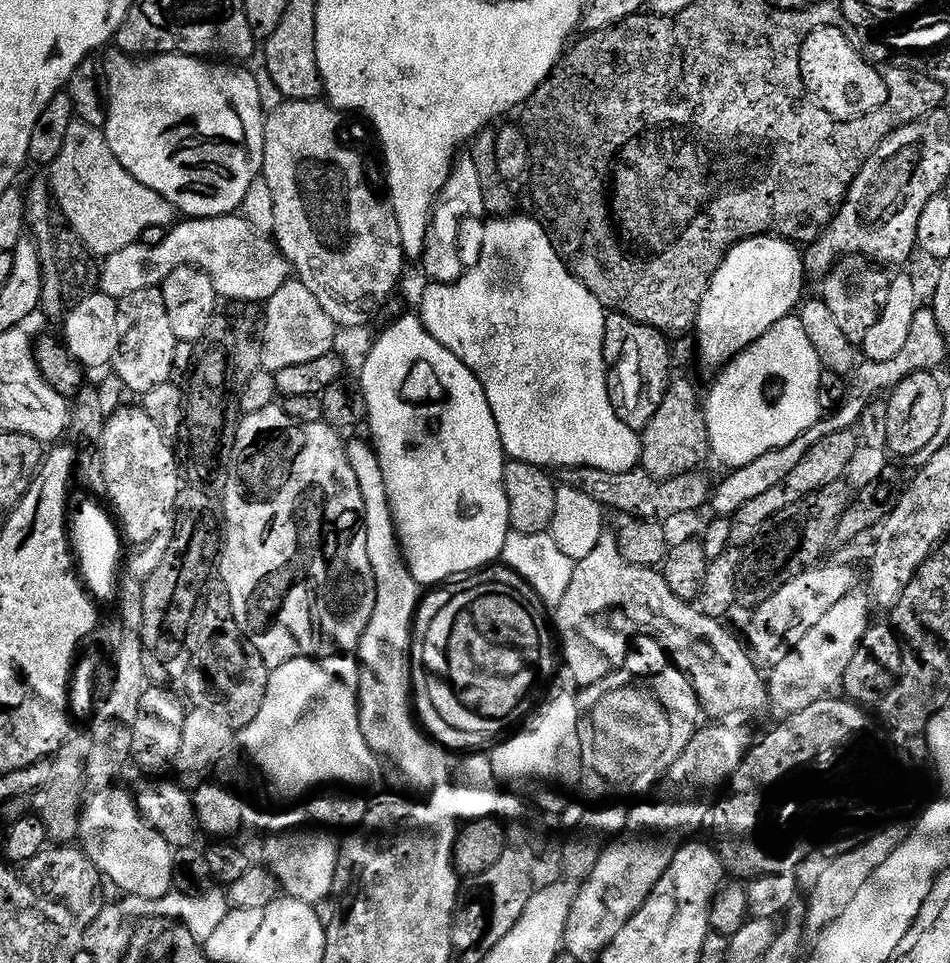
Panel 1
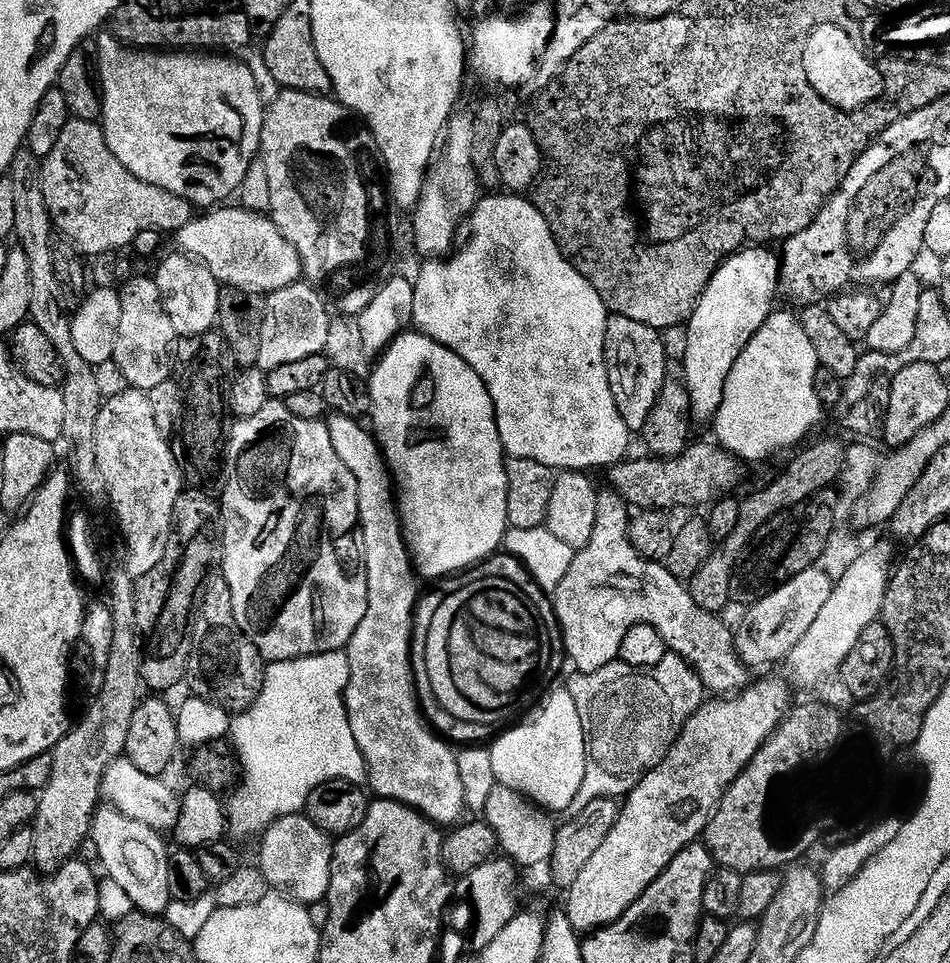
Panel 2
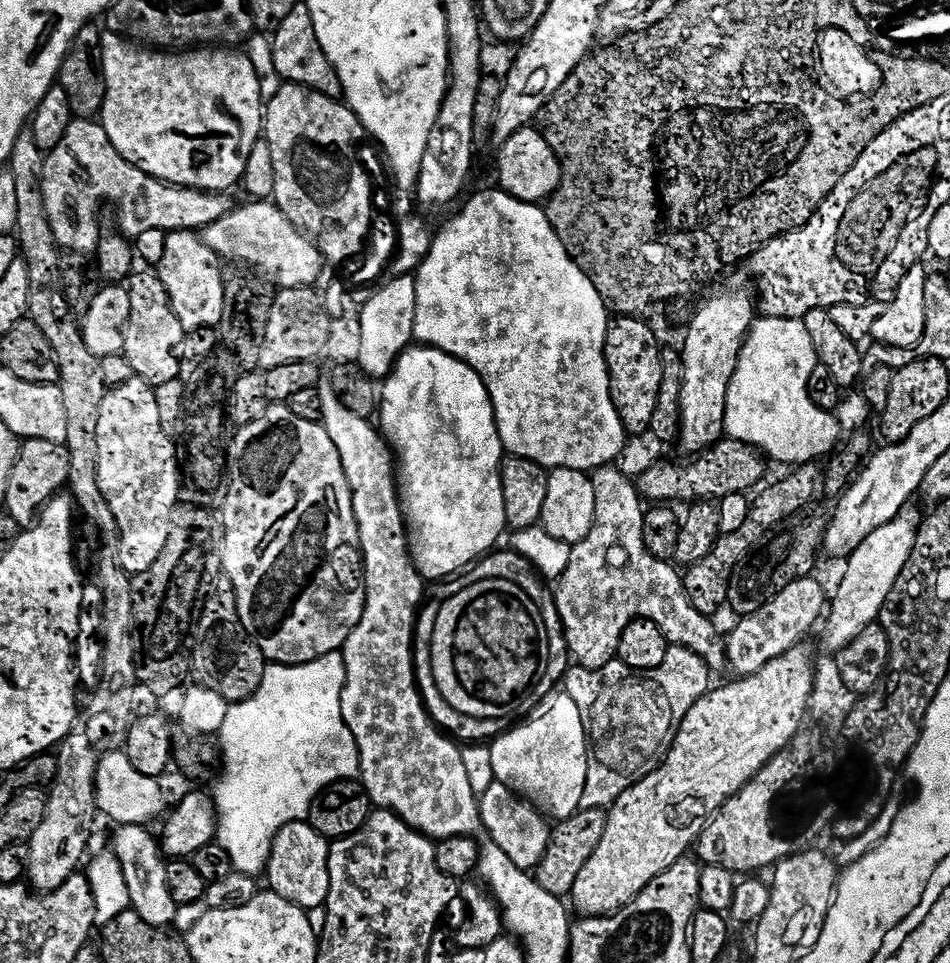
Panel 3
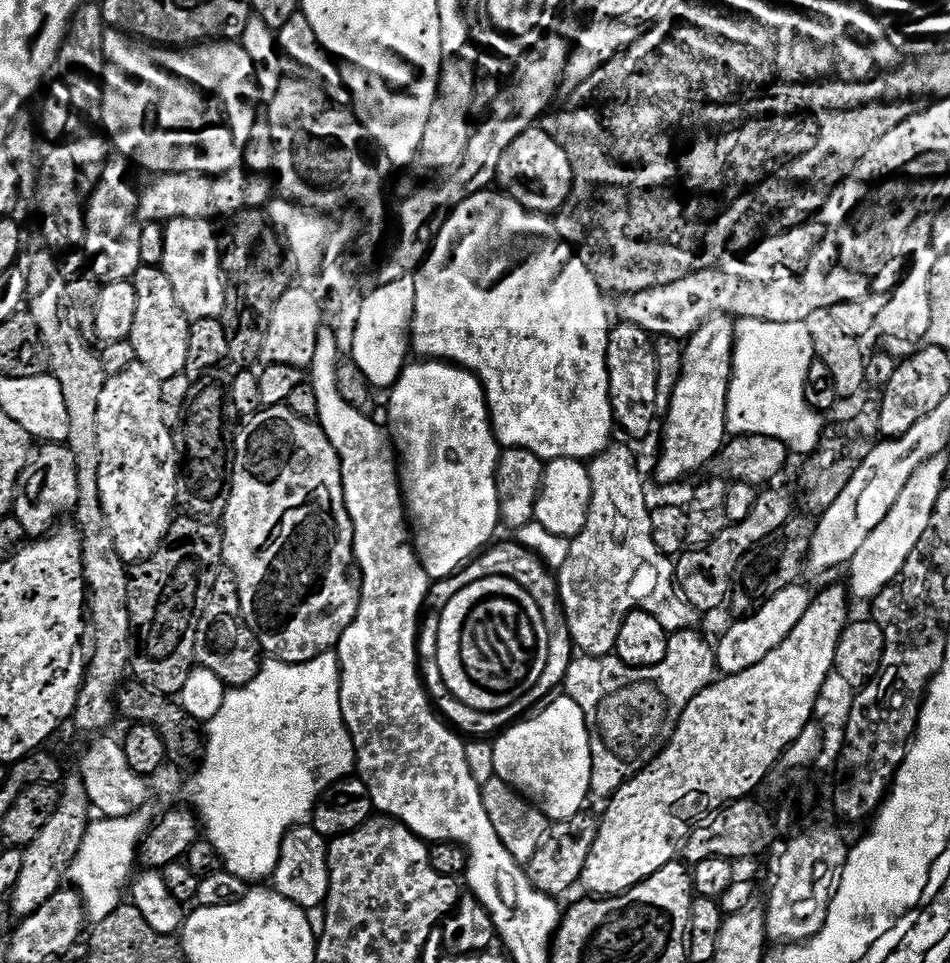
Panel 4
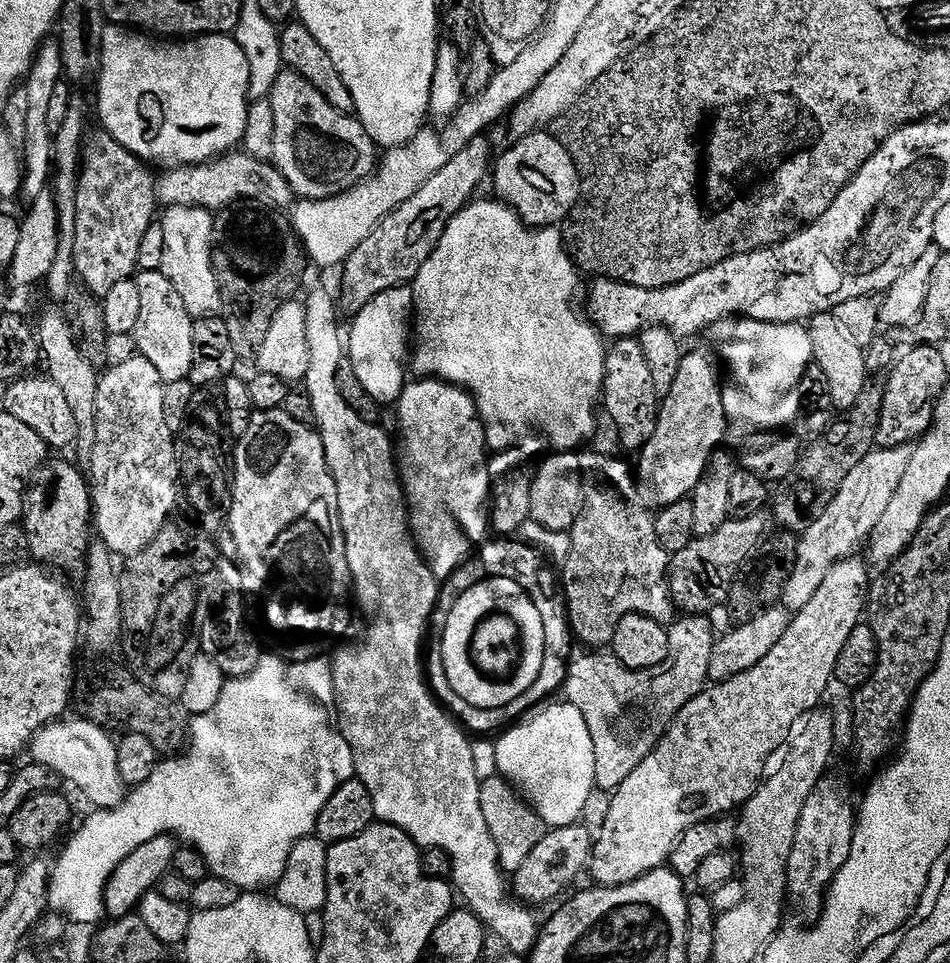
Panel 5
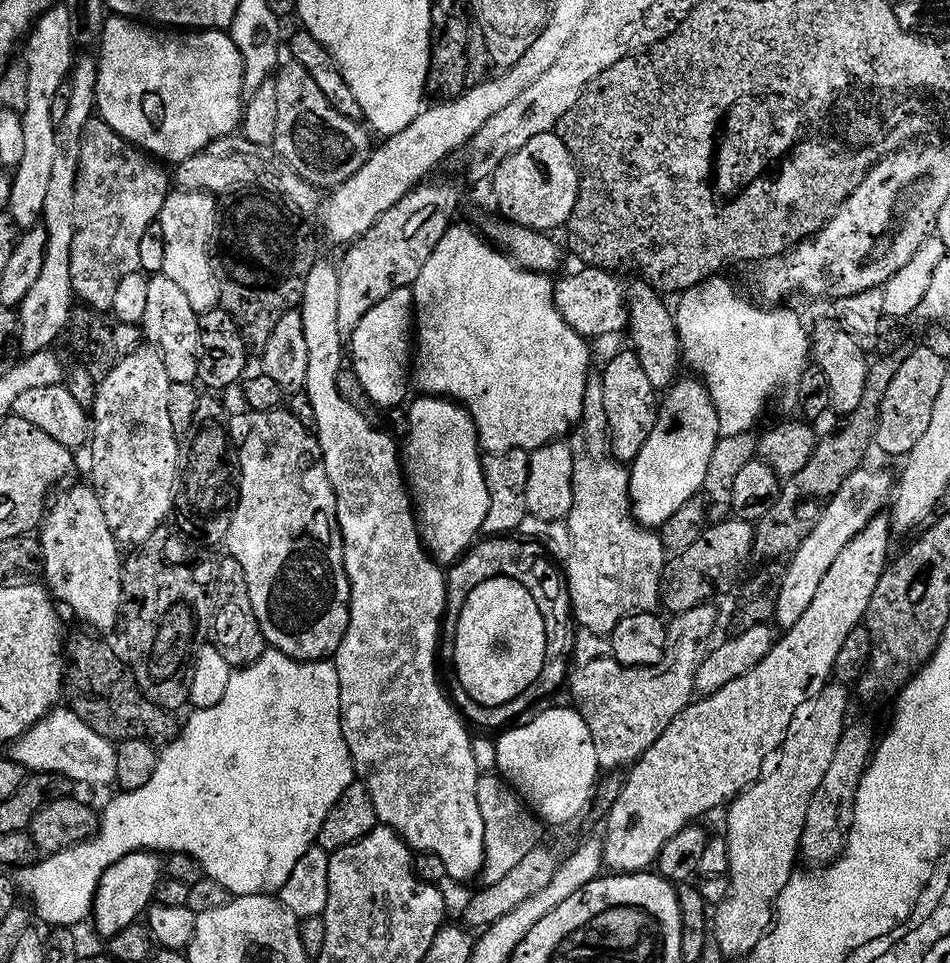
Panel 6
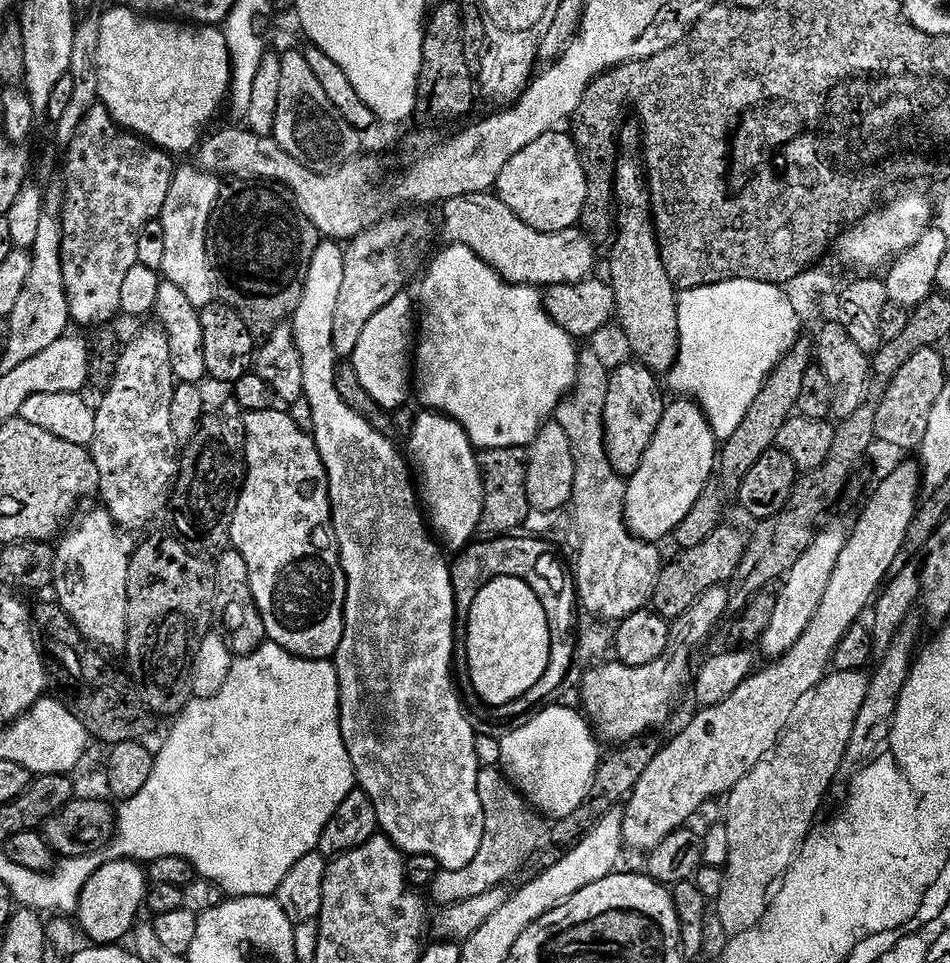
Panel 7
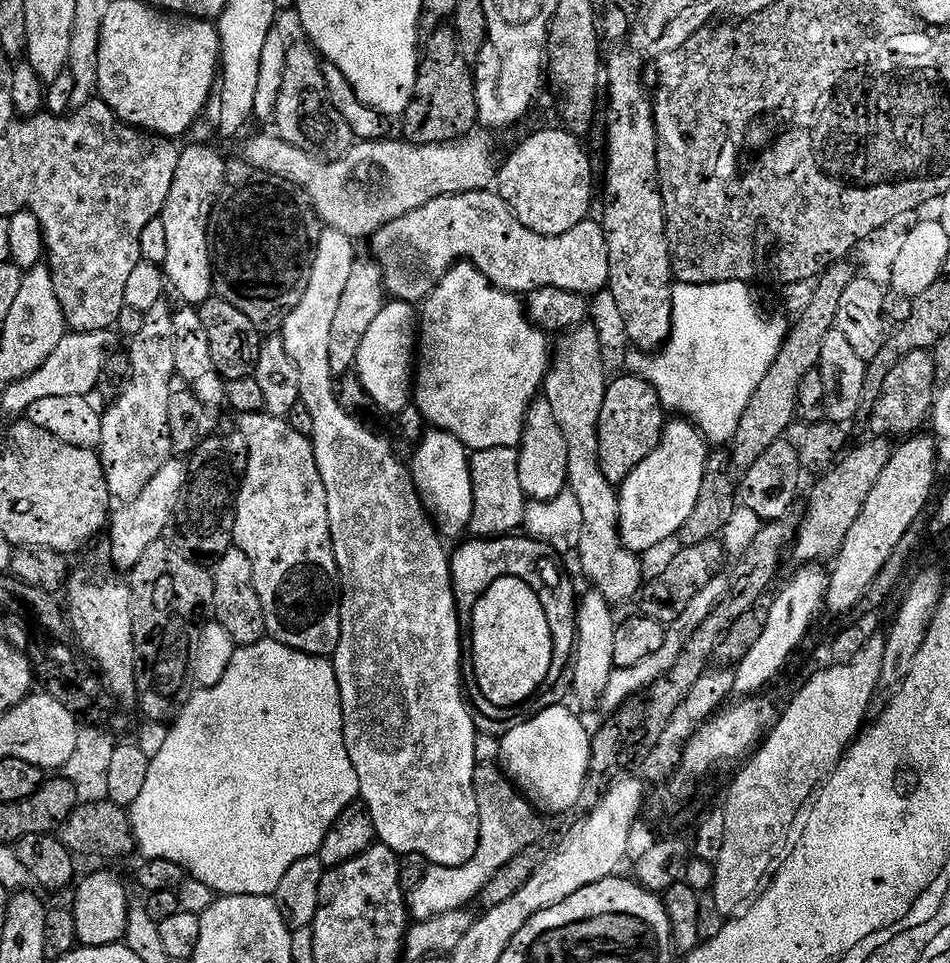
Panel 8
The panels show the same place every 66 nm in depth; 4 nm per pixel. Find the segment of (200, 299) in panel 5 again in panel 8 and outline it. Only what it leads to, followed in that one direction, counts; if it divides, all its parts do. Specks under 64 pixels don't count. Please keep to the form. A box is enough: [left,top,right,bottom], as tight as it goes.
[160,144,226,306]

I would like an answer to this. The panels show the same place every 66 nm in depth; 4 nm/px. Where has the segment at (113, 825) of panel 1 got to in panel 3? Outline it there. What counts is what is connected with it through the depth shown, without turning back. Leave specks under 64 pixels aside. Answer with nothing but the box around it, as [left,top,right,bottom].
[115,824,178,928]

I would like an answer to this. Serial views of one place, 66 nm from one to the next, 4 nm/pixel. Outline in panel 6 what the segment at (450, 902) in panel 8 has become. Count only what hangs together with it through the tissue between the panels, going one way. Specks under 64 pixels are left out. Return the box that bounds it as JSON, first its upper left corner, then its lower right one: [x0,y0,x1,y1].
[476,774,541,884]

